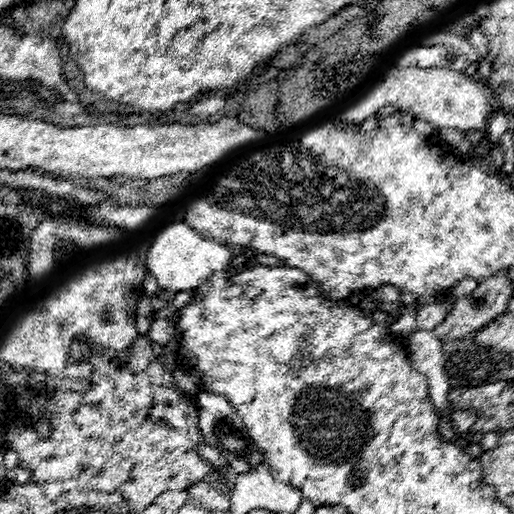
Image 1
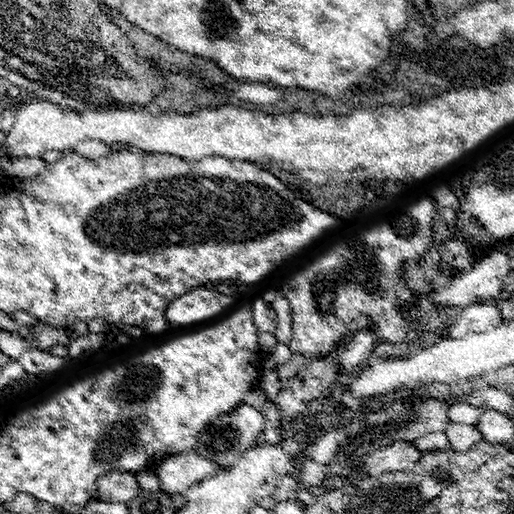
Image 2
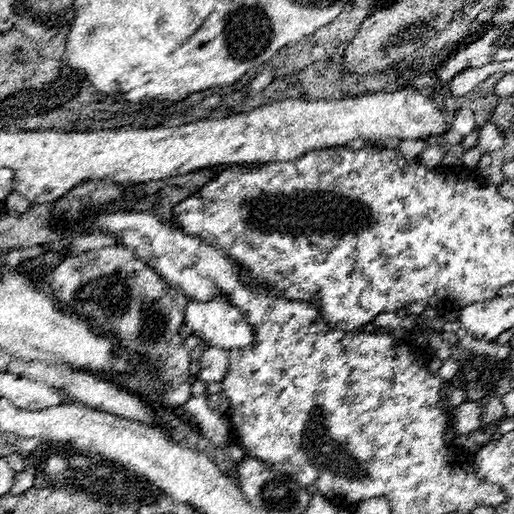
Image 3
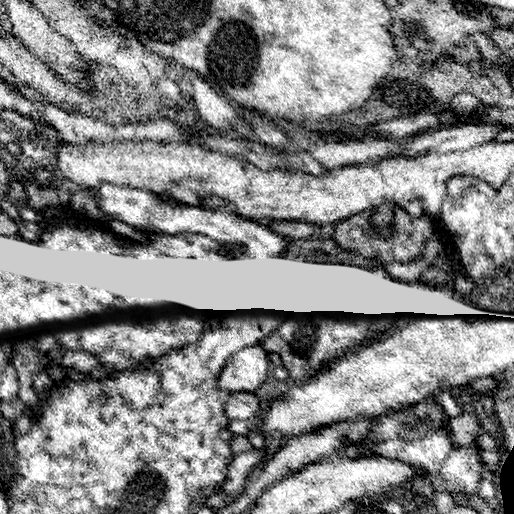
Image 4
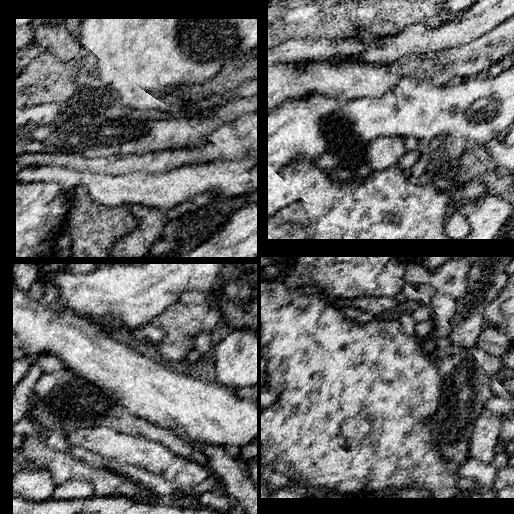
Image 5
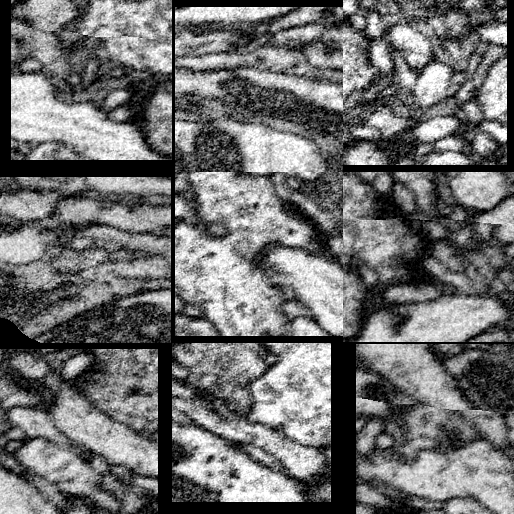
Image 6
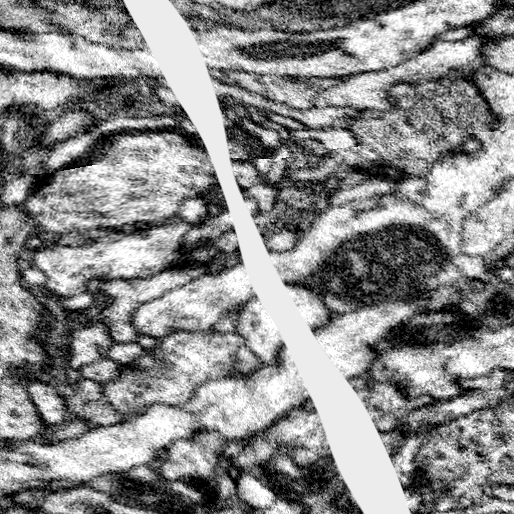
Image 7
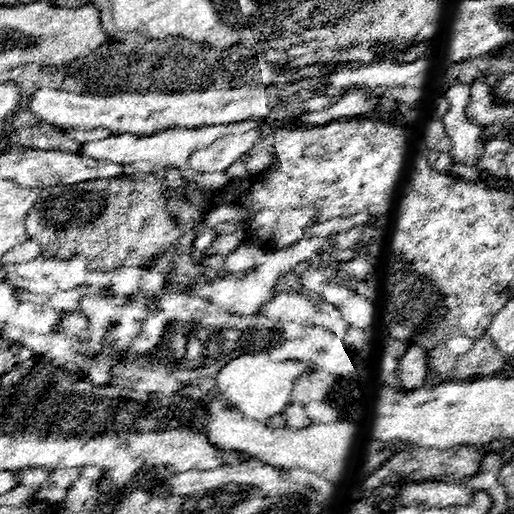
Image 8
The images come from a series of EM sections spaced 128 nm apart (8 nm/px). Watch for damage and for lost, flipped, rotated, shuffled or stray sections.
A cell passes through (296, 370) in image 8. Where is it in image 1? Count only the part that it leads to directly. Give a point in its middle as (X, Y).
(179, 258)

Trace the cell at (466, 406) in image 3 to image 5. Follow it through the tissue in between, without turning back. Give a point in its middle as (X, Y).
(482, 445)

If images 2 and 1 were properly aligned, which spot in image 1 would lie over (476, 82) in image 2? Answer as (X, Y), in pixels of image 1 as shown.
(6, 102)

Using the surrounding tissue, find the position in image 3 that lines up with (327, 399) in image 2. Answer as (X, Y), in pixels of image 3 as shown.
(159, 447)

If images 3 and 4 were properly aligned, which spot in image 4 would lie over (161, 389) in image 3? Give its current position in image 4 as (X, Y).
(301, 421)

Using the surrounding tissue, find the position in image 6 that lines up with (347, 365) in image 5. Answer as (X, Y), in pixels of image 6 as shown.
(217, 271)

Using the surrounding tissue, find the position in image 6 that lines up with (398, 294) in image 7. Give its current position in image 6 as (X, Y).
(411, 388)

